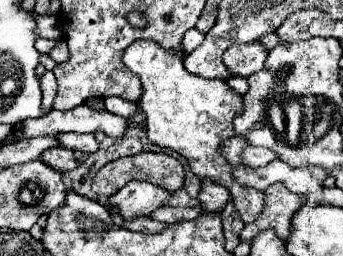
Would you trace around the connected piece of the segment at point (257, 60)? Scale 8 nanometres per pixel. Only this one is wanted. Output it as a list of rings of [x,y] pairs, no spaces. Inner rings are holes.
[[[235,43],[223,53],[223,63],[227,69],[239,77],[249,77],[251,73],[263,69],[263,63],[267,59],[267,49],[259,43]]]

